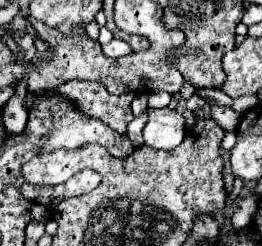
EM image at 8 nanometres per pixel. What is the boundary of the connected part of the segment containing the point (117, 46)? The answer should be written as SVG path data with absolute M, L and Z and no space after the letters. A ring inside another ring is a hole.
M113 38L109 44L103 44L101 48L103 48L103 54L105 54L105 56L109 56L109 58L119 58L119 56L131 54L129 44L127 44L127 42L123 42L123 40L117 40L117 38Z

